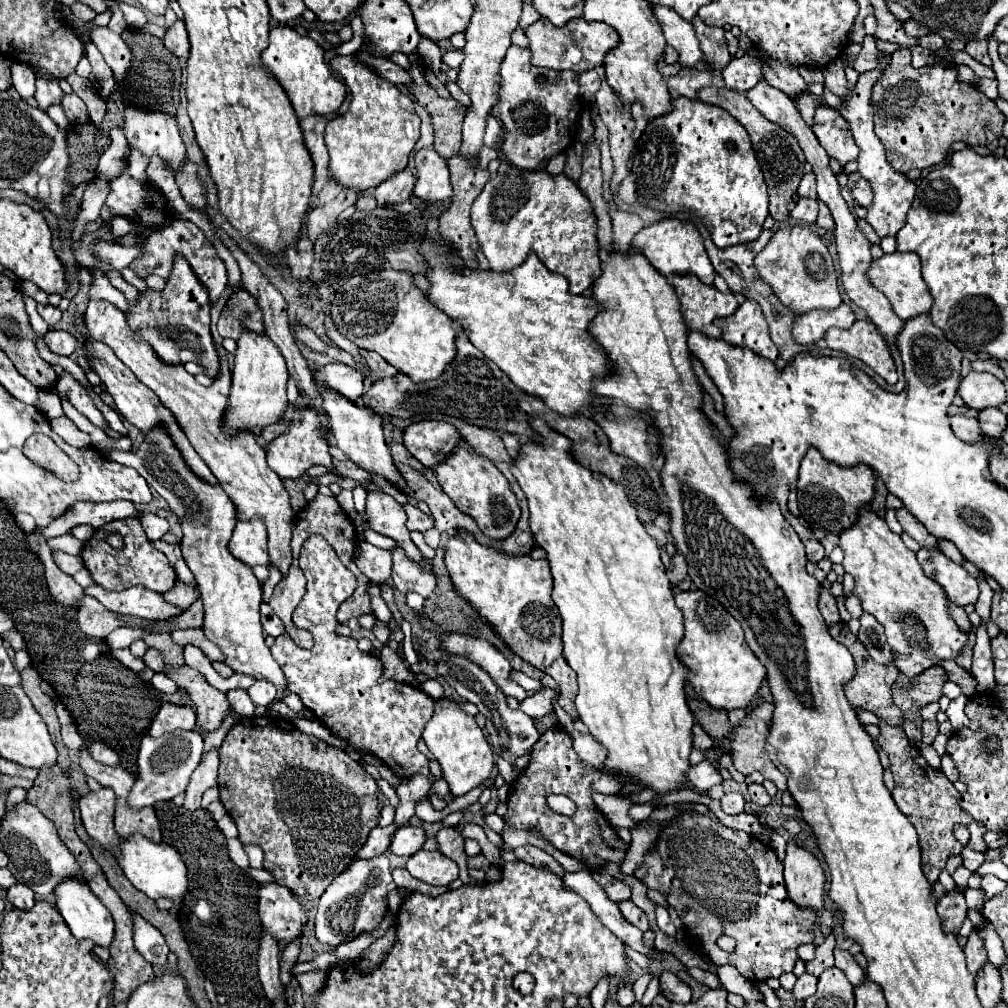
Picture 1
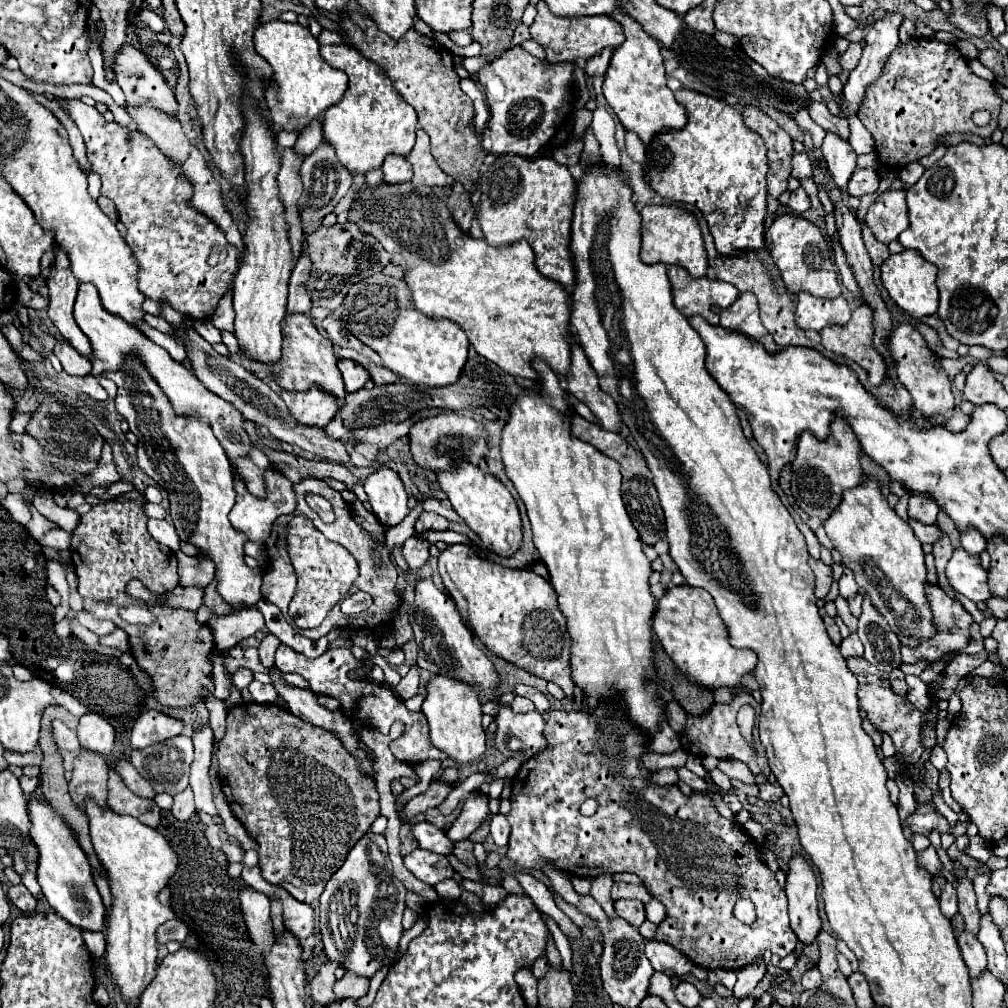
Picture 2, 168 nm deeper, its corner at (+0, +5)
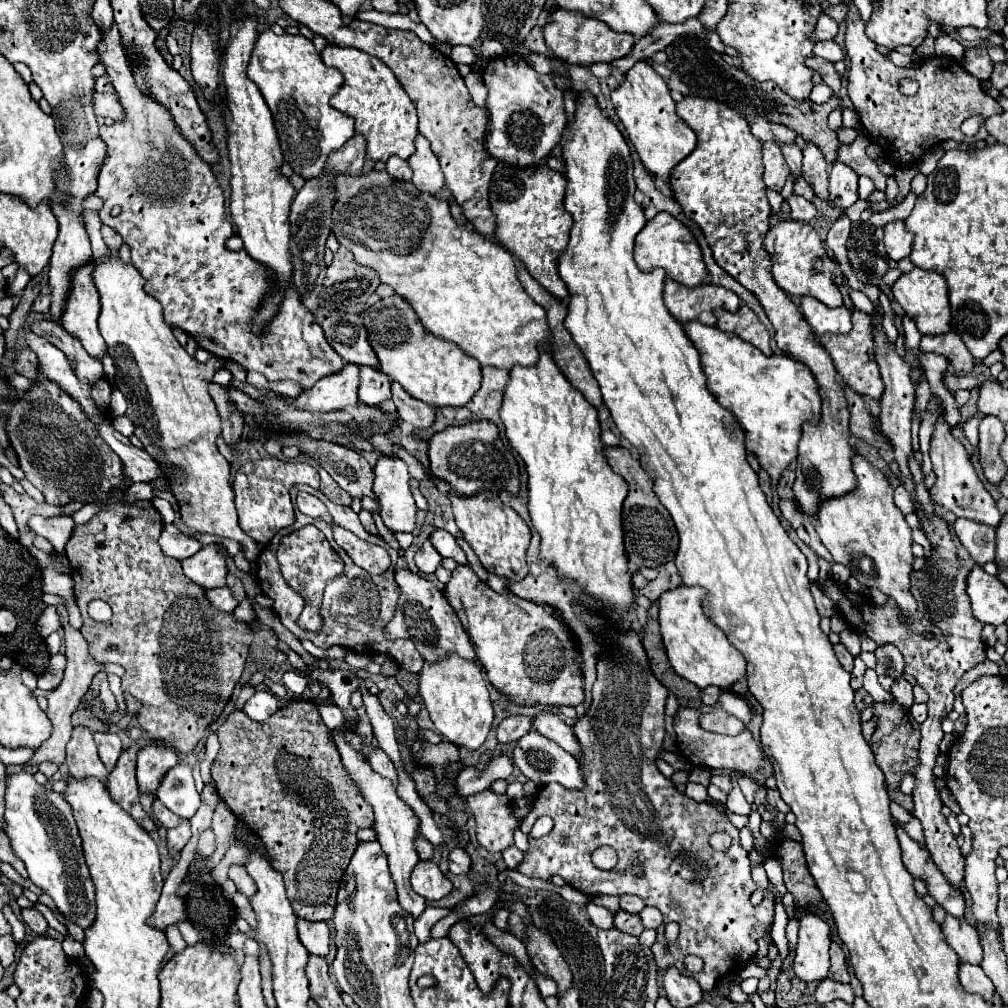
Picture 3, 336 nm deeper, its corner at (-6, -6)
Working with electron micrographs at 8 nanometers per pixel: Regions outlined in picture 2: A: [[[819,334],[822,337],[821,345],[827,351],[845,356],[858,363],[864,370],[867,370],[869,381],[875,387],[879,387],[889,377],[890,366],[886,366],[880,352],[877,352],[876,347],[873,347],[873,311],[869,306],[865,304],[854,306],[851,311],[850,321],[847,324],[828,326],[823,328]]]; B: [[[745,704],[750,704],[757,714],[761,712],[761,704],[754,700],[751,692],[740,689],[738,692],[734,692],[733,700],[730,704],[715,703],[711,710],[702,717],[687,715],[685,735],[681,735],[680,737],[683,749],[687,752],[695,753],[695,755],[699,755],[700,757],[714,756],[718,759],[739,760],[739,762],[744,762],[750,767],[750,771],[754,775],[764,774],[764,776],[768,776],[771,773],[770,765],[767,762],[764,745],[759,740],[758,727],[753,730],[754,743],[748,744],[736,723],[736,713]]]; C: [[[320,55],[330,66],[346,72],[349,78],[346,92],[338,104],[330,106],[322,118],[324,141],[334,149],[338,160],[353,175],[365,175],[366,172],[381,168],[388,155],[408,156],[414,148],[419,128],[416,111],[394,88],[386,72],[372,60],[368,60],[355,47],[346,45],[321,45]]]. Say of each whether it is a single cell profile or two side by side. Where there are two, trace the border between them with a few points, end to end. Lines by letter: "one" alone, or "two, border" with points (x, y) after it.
A: one
B: one
C: one

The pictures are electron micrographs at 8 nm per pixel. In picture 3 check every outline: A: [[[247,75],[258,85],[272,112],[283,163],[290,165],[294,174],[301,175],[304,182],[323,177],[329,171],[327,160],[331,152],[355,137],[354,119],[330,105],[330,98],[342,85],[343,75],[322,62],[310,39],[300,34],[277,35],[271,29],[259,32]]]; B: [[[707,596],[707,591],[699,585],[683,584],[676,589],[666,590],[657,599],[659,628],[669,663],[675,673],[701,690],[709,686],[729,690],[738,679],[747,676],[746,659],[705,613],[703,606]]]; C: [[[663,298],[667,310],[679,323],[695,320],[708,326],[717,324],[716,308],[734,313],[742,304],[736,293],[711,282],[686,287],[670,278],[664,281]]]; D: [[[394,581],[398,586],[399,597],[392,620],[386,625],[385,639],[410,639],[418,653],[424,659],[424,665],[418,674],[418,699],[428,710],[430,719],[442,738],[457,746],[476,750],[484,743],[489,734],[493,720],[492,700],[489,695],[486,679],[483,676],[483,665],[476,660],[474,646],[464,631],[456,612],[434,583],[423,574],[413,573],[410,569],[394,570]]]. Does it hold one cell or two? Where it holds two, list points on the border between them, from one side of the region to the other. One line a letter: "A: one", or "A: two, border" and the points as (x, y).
A: one
B: one
C: one
D: two, border (475, 659), (463, 658), (457, 653), (447, 653), (433, 661), (424, 661)

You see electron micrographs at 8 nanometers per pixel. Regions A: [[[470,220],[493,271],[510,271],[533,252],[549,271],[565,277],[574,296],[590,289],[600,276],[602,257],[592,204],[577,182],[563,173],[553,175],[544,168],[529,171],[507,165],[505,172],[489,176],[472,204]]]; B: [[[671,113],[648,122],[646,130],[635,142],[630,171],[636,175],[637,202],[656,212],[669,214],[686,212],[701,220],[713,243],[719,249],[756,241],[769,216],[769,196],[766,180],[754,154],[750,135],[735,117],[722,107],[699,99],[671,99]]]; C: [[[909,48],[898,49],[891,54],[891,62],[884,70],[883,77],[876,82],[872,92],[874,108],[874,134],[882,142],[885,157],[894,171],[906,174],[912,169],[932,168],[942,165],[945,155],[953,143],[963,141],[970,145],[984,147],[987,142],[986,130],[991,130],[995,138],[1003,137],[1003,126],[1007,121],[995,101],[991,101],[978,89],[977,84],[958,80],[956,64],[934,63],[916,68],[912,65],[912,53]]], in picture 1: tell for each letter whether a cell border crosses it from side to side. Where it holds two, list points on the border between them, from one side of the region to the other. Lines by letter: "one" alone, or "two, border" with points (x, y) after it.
A: one
B: one
C: one

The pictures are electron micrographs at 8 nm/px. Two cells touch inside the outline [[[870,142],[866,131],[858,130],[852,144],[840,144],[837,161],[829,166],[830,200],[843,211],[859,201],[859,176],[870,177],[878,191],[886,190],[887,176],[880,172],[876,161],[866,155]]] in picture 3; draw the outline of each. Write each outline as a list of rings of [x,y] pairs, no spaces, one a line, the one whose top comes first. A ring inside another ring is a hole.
[[[863,129],[858,130],[858,136],[852,144],[840,144],[837,160],[845,163],[859,176],[867,176],[874,181],[875,189],[885,191],[887,176],[878,169],[876,161],[866,155],[866,146],[871,142],[869,135]]]
[[[837,160],[829,166],[829,194],[834,206],[845,211],[847,207],[859,201],[859,175]]]

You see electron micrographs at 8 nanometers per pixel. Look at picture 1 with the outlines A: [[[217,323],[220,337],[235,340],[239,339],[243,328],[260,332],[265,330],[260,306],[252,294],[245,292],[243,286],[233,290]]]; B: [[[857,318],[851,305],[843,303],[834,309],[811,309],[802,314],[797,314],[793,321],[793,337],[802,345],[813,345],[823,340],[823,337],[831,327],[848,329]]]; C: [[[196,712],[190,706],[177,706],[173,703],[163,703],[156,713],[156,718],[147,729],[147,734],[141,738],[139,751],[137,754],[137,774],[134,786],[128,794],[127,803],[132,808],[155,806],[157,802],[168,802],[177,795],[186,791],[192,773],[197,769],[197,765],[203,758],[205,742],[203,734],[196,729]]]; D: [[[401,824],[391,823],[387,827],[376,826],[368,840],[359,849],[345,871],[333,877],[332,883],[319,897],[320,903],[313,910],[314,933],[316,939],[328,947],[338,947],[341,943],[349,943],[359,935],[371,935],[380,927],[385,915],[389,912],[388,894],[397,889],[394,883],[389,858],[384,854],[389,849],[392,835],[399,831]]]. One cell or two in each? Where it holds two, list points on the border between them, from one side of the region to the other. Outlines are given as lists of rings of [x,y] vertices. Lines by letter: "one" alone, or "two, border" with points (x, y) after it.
A: one
B: one
C: two, border (194, 728), (189, 730), (176, 729), (157, 737), (146, 735)
D: two, border (383, 854), (369, 857), (356, 858)

